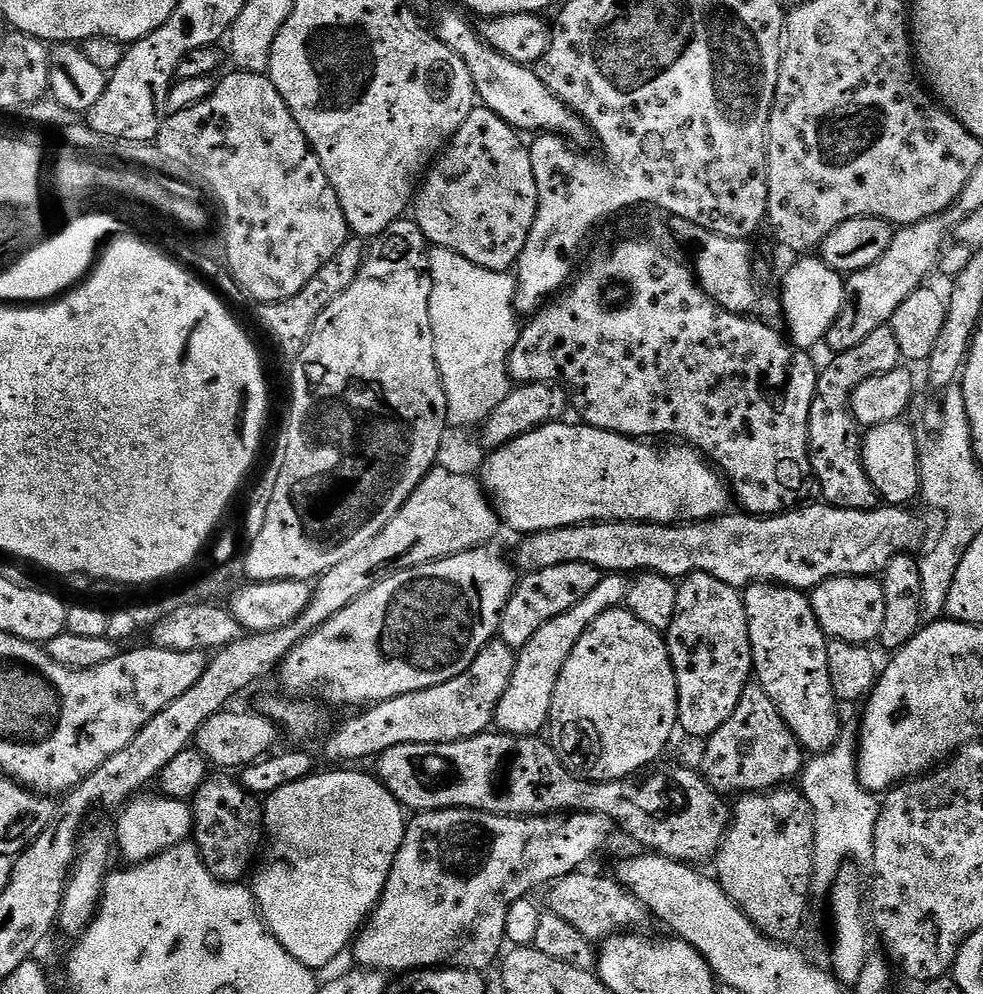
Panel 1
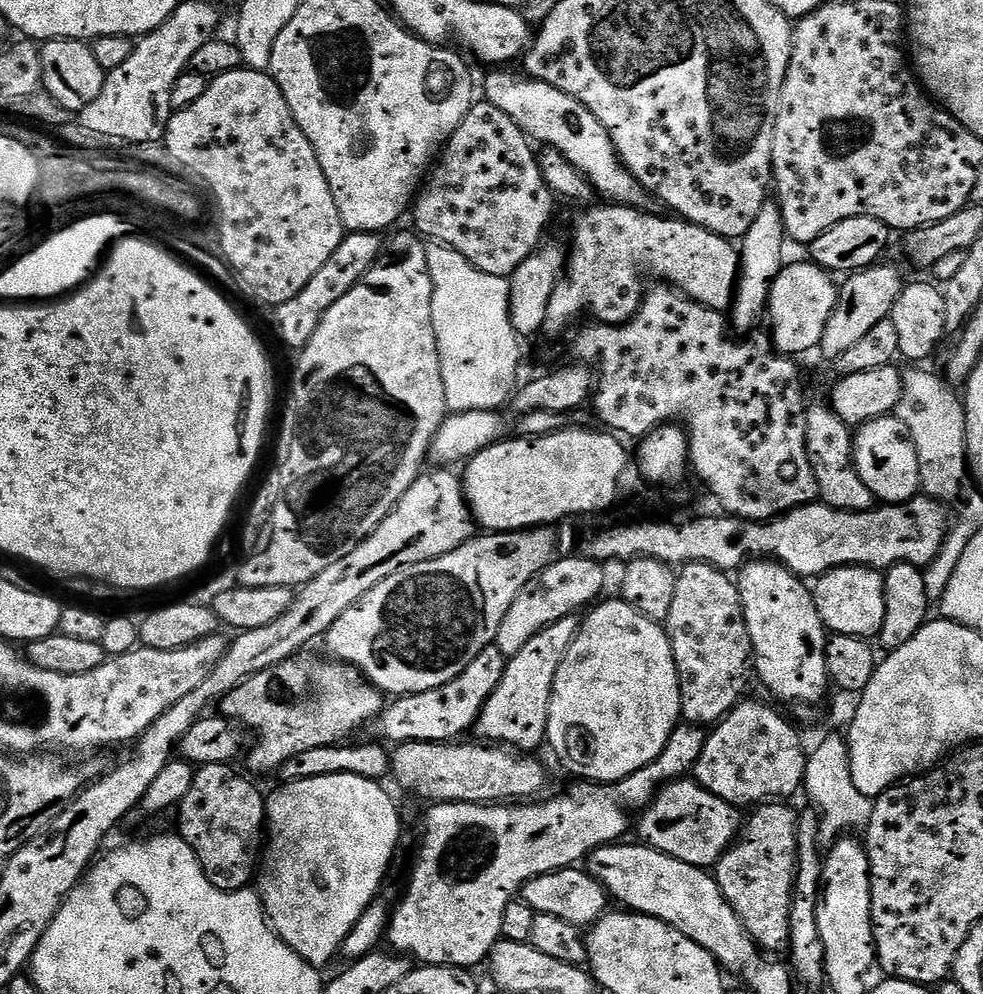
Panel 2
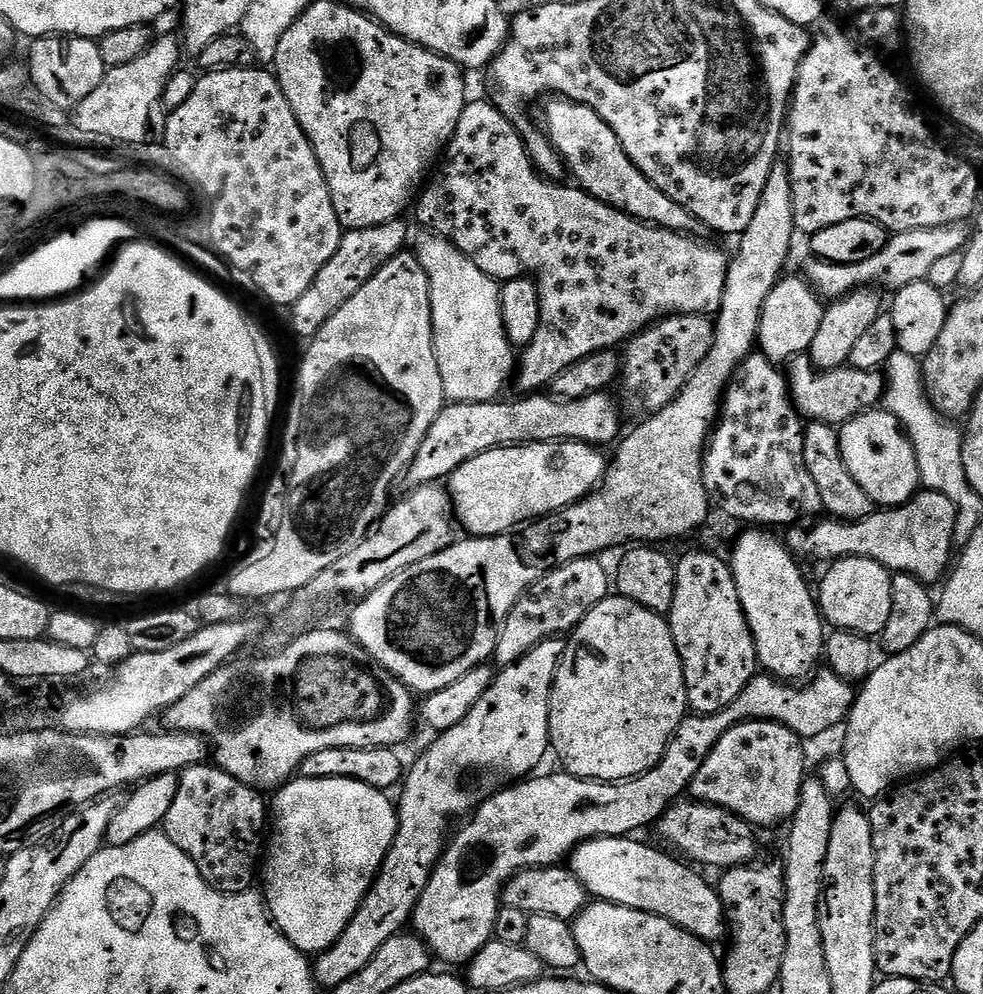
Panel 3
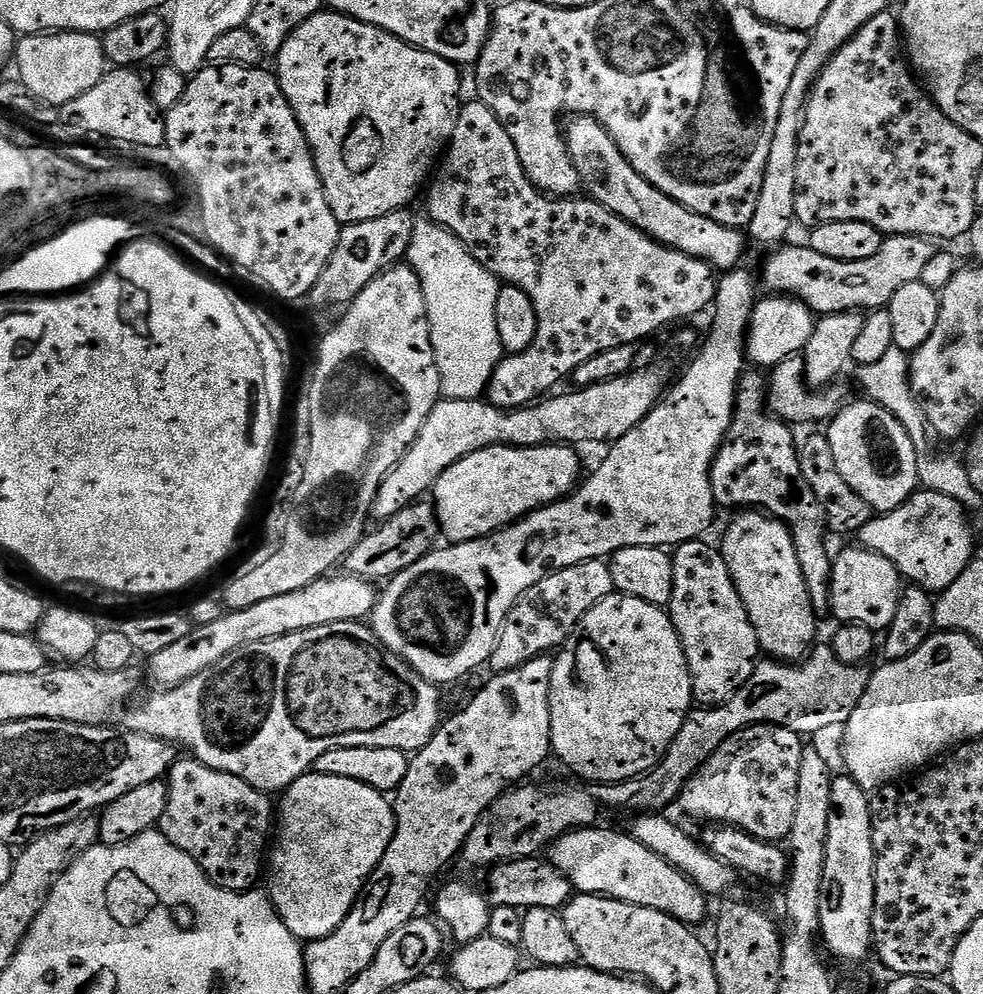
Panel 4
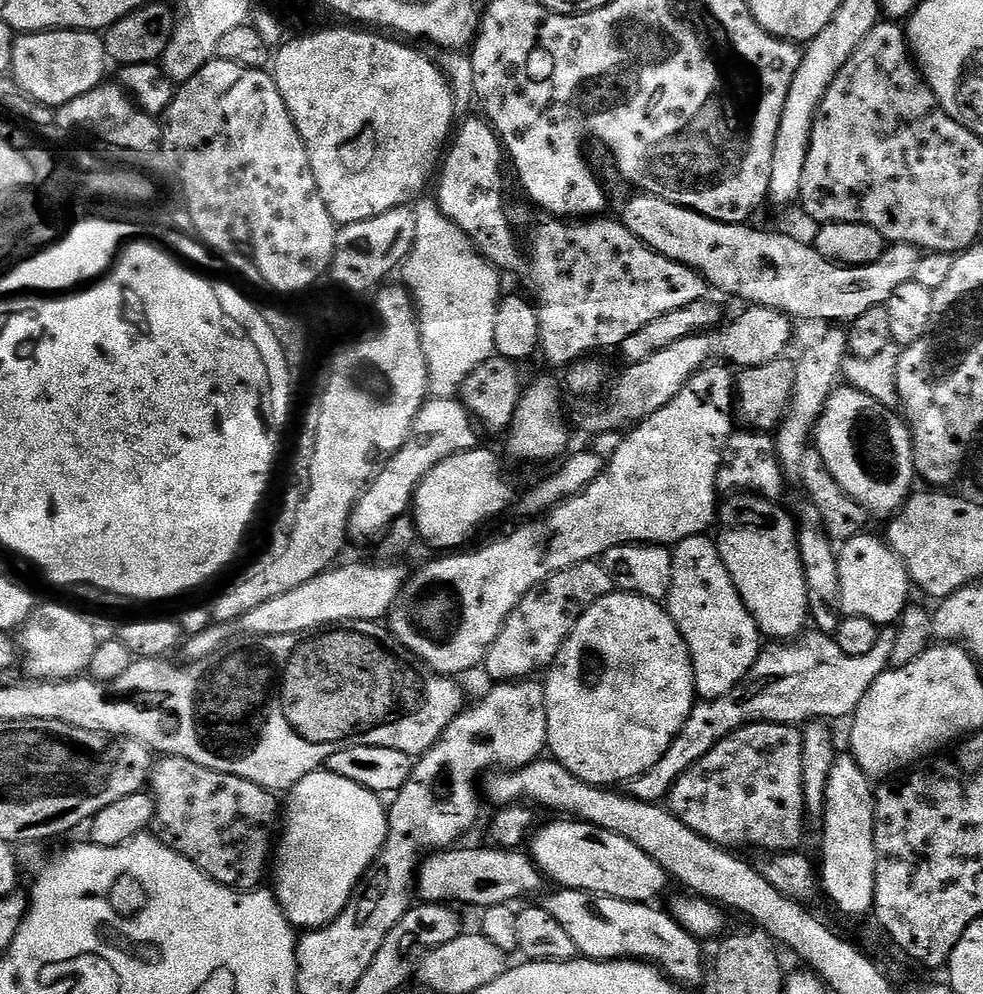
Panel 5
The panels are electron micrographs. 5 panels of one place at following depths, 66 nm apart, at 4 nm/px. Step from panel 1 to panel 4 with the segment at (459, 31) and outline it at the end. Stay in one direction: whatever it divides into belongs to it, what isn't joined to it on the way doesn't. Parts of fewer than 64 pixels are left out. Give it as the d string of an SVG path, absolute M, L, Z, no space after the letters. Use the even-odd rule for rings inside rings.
M573 115L567 121L566 141L573 170L583 191L593 200L597 200L606 210L618 214L630 226L642 230L659 244L678 250L682 254L690 254L694 258L704 260L716 270L731 270L741 267L744 256L744 240L746 236L739 228L722 226L702 214L694 214L686 206L674 202L662 190L658 190L618 150L618 142L594 117Z

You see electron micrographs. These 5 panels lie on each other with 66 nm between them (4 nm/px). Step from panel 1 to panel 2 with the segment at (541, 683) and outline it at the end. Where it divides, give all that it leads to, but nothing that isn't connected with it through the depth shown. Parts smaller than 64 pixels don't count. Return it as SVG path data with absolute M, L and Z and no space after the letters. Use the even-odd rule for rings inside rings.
M579 615L562 618L562 622L554 622L554 626L542 630L542 634L526 642L526 646L522 646L518 654L510 657L502 674L502 682L498 682L498 690L490 694L478 721L478 732L484 735L481 737L485 741L511 746L524 754L535 753L535 748L545 743L554 678L581 623Z

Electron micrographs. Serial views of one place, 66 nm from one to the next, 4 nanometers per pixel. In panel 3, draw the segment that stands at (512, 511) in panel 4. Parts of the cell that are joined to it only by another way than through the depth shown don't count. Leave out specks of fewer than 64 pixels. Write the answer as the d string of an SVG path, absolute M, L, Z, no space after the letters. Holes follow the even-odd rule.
M559 440L545 444L515 444L509 448L486 450L470 462L462 462L458 470L446 481L448 497L452 500L452 511L457 525L465 528L469 537L497 536L511 532L513 528L552 512L562 510L582 498L586 498L600 487L606 471L606 456L599 447L584 444L580 440Z

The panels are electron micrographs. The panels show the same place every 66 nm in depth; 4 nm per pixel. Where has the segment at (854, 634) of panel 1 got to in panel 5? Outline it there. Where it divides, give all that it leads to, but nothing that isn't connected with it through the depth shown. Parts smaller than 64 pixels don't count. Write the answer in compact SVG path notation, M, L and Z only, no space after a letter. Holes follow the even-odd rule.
M861 534L843 541L839 549L840 611L844 616L870 618L875 624L892 626L908 607L908 591L913 591L914 585L908 579L908 571L899 554L881 537L879 540L868 535Z

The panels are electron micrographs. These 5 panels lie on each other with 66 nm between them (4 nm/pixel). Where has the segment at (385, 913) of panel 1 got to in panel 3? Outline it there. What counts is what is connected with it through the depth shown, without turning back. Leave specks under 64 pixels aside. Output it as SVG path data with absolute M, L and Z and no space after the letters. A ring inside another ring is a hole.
M820 670L815 673L801 686L796 682L789 682L787 680L777 680L776 677L767 674L757 674L752 677L751 682L746 686L746 690L742 690L742 694L738 694L738 698L734 698L734 702L730 702L730 706L726 706L722 710L718 710L709 716L702 716L699 714L689 714L685 716L684 721L678 726L678 730L670 738L670 742L666 746L666 750L662 754L662 758L656 763L649 772L643 772L640 776L635 776L629 780L583 780L577 776L572 776L569 772L557 770L552 772L549 776L540 776L541 774L533 775L531 778L521 779L513 788L504 788L501 792L493 794L489 800L481 799L478 807L467 817L466 823L468 828L460 828L451 833L450 839L445 843L444 852L440 856L439 862L436 863L436 869L430 874L430 882L426 882L426 890L422 890L422 898L418 898L418 906L412 912L412 919L410 921L411 927L414 929L417 936L421 936L428 945L428 951L432 953L437 961L445 960L448 964L461 964L467 965L473 958L479 954L484 947L487 946L488 941L493 939L494 936L494 922L498 910L502 907L502 893L508 879L514 874L518 874L527 868L551 868L559 865L560 860L563 858L571 857L572 851L575 850L577 844L593 840L594 838L602 838L603 836L627 836L631 837L639 828L651 829L659 820L665 810L671 805L675 804L677 800L681 799L691 789L692 779L694 774L698 774L698 770L702 770L702 762L710 754L710 750L714 750L714 746L718 746L718 742L722 738L722 734L726 734L736 724L743 724L746 720L773 720L775 724L784 724L791 732L796 733L801 738L807 736L820 736L823 732L828 732L831 728L839 729L841 725L847 721L848 713L852 710L852 705L856 702L857 689L853 687L849 681L843 680L839 674L831 670Z

